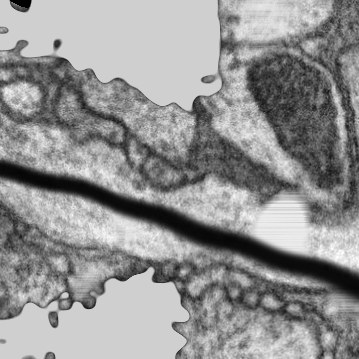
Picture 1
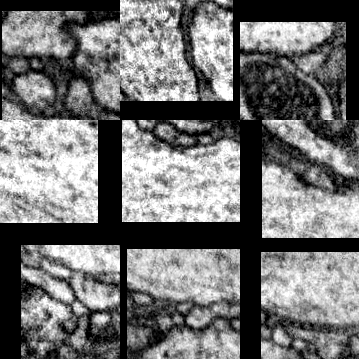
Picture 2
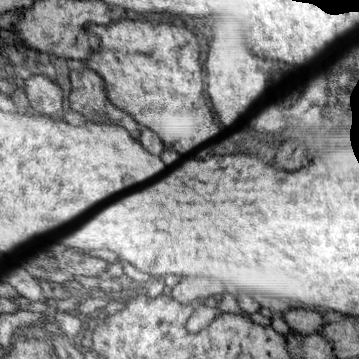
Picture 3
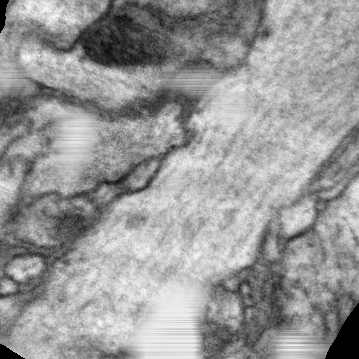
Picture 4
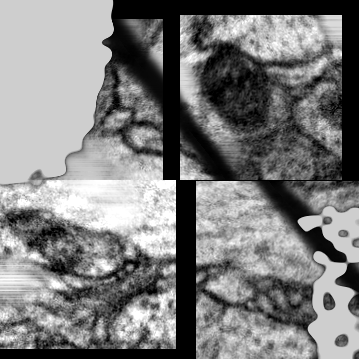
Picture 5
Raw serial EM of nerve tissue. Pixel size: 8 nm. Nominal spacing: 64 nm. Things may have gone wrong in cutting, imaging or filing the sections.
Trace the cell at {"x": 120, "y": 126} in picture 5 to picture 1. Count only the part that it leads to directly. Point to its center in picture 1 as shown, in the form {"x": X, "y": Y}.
{"x": 139, "y": 157}

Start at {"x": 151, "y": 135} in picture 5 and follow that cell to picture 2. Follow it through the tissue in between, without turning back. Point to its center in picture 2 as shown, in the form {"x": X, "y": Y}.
{"x": 166, "y": 132}

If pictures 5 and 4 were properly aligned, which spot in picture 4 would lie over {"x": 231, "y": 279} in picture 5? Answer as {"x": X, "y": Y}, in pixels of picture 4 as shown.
{"x": 289, "y": 212}

